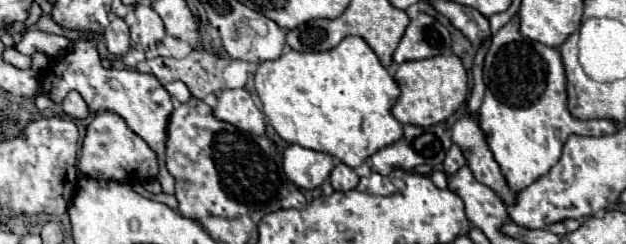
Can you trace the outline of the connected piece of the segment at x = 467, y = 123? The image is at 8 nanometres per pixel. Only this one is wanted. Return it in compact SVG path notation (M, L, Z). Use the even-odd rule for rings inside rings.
M476 114L462 116L452 126L452 140L462 148L464 158L468 160L468 166L474 174L474 178L486 186L490 186L494 192L502 196L506 204L514 200L514 194L508 190L506 180L500 172L500 166L492 158L492 152L488 150L488 144L484 140L482 130L478 128Z

